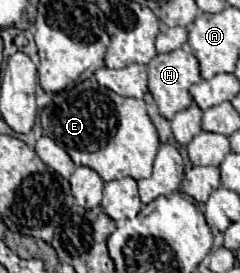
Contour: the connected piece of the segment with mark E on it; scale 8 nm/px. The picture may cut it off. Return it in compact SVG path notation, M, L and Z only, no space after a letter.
M88 79L72 89L54 93L52 101L52 107L46 107L40 115L44 135L52 137L52 141L56 141L76 165L94 169L104 181L122 177L138 181L152 175L152 163L160 139L142 99L122 97L108 87L98 85L96 79Z

